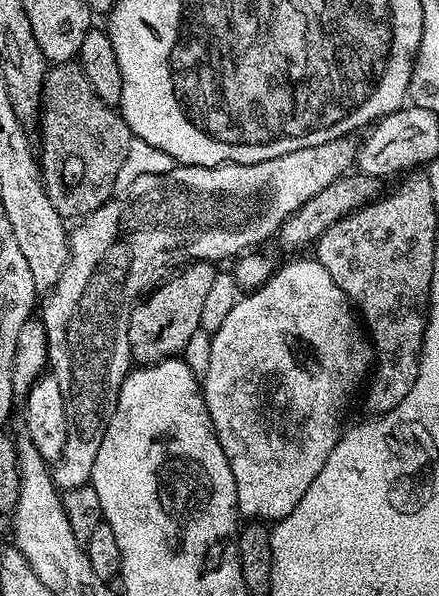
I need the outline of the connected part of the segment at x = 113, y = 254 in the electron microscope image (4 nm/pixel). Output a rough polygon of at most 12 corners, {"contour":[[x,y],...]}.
{"contour":[[347,136],[145,174],[69,231],[40,321],[52,477],[89,483],[170,257],[272,239],[351,169]]}

